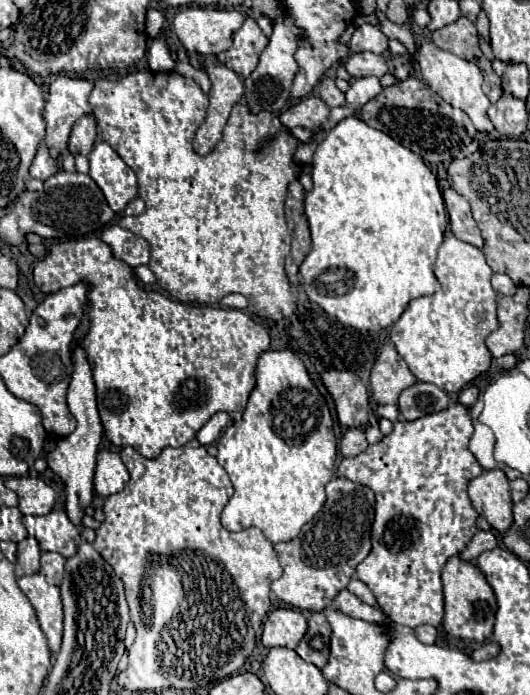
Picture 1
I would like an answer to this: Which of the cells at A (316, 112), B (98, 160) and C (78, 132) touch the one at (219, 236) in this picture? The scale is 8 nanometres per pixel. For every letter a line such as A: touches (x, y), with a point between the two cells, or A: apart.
A: touches (282, 124)
B: touches (125, 163)
C: touches (96, 124)

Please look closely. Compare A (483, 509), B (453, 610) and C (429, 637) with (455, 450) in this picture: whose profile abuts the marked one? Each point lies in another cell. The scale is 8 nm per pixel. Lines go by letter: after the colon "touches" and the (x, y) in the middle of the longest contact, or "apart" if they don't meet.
A: touches (469, 495)
B: touches (442, 587)
C: touches (428, 625)

